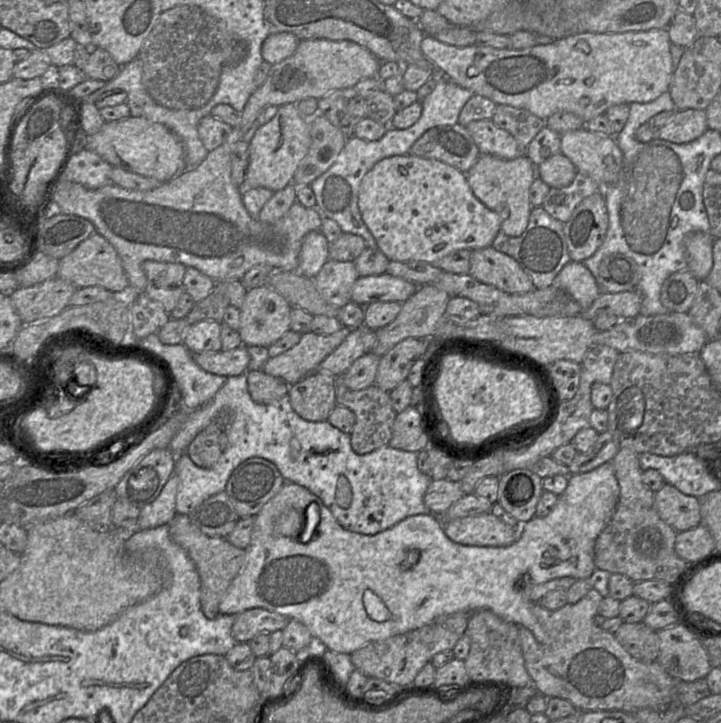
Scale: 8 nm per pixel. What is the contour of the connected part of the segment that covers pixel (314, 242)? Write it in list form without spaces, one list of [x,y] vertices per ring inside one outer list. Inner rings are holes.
[[[321,231],[307,233],[302,242],[298,271],[313,279],[329,258],[329,242]]]

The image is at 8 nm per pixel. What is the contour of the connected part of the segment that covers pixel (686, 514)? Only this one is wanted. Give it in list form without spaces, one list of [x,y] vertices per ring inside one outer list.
[[[665,483],[654,493],[654,508],[659,517],[677,533],[702,524],[700,499],[685,495],[670,484]]]

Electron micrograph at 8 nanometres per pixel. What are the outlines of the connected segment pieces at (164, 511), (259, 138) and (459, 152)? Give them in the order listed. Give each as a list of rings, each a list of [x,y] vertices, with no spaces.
[[[171,474],[159,495],[140,509],[138,516],[138,530],[154,528],[168,522],[176,514],[176,494],[178,477]]]
[[[285,104],[276,115],[260,126],[249,144],[249,164],[243,184],[244,189],[267,188],[273,192],[293,183],[294,174],[307,155],[311,145],[309,119],[304,118],[296,104]]]
[[[456,123],[427,130],[407,154],[437,159],[466,174],[477,162],[480,151],[465,127]]]

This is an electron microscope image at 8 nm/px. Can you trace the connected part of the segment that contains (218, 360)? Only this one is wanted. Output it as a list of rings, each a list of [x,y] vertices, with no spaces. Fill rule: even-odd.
[[[248,346],[219,352],[192,353],[194,361],[205,371],[231,377],[247,372],[250,360]]]

